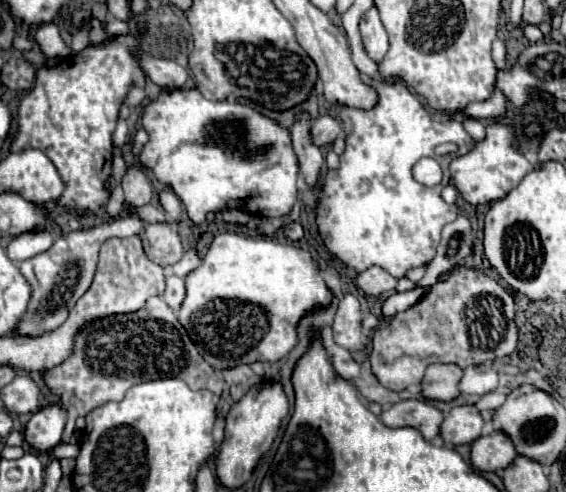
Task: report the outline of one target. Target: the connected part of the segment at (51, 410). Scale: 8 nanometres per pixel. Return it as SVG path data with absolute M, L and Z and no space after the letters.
M49 404L31 416L23 436L35 450L49 452L61 442L65 420L67 412L59 404Z

